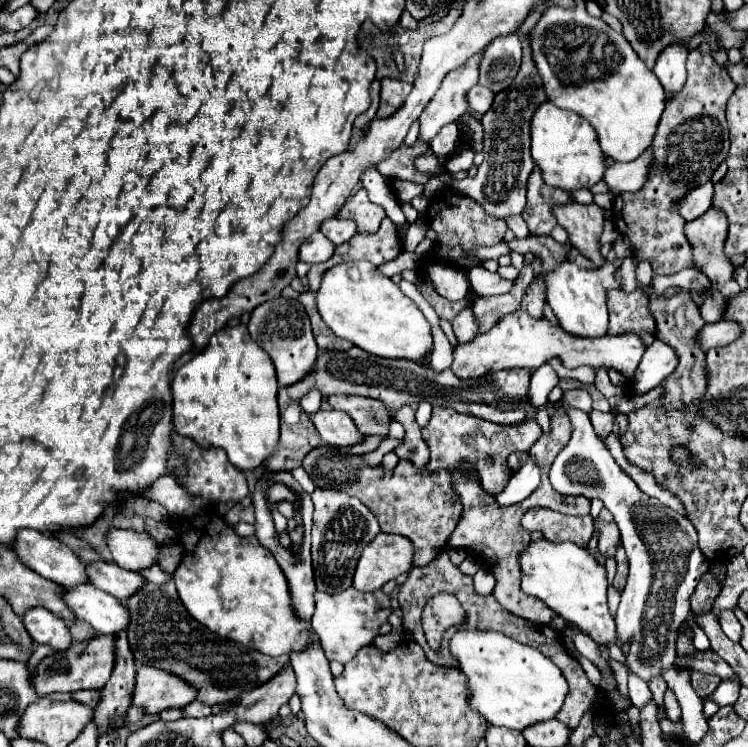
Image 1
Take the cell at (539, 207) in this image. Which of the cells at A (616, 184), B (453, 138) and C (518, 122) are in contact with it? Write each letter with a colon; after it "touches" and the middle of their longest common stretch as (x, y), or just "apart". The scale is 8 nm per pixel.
A: apart
B: apart
C: touches (526, 190)

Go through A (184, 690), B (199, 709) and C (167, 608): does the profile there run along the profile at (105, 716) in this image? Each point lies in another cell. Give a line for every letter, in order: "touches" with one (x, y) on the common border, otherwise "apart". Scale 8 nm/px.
A: touches (134, 685)
B: apart
C: touches (130, 649)

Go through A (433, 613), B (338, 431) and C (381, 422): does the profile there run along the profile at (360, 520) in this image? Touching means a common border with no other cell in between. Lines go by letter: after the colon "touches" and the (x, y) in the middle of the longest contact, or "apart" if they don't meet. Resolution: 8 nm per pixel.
A: apart
B: apart
C: apart

